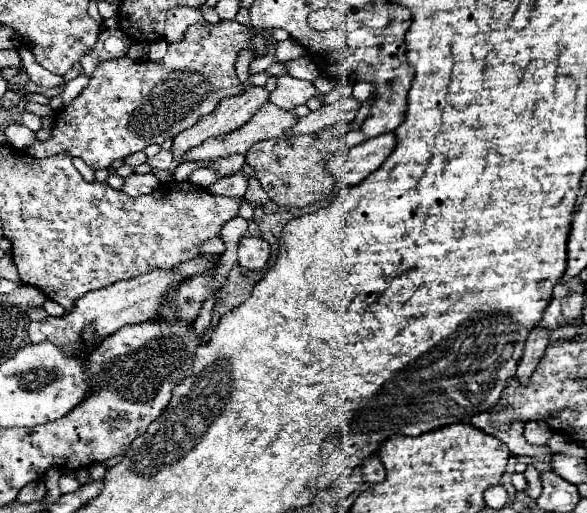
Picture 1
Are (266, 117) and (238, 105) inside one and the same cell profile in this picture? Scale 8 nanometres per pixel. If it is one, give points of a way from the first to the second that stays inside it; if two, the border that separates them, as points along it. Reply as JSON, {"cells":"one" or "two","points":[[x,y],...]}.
{"cells":"two","points":[[200,144],[203,144],[205,140],[234,132],[243,124],[249,122],[255,115],[255,112],[258,112],[259,108],[264,107],[269,101]]}

